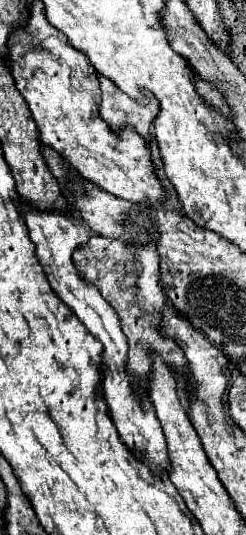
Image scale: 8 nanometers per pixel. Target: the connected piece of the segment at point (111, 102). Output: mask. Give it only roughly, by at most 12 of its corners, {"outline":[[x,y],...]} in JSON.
{"outline":[[99,77],[99,113],[111,129],[133,125],[151,137],[159,103],[125,95],[111,79]]}

